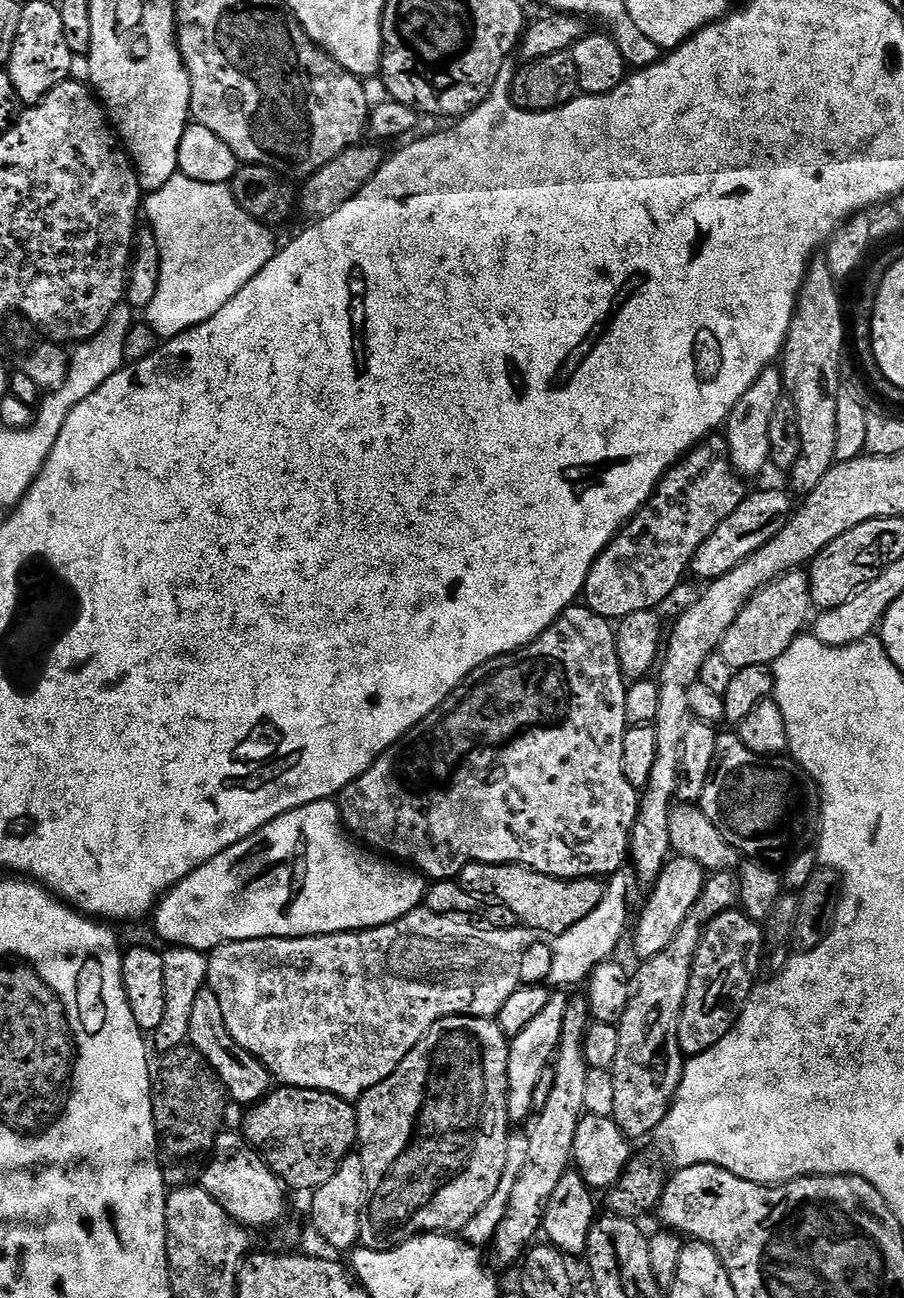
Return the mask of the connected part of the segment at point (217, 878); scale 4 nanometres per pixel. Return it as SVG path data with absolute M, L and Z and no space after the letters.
M335 799L319 800L274 818L242 842L230 846L225 852L210 858L210 862L206 862L200 868L192 871L186 878L182 878L182 882L175 884L154 909L156 932L165 940L163 942L165 945L177 948L193 948L203 954L211 953L212 949L223 944L242 942L243 940L257 940L258 938L290 938L293 940L299 936L333 936L339 932L362 932L365 928L386 926L421 907L425 903L429 887L429 881L411 867L400 862L393 862L391 859L357 843L350 835L346 827L345 817L336 805Z

